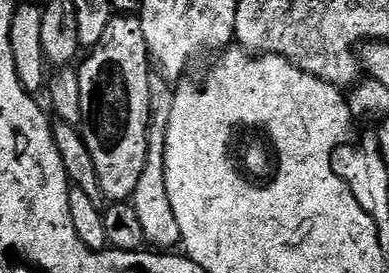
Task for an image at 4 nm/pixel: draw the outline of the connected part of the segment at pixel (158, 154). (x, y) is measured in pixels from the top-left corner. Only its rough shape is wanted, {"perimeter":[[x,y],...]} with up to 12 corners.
{"perimeter":[[150,80],[144,173],[132,204],[151,247],[181,243],[164,152],[175,87]]}

